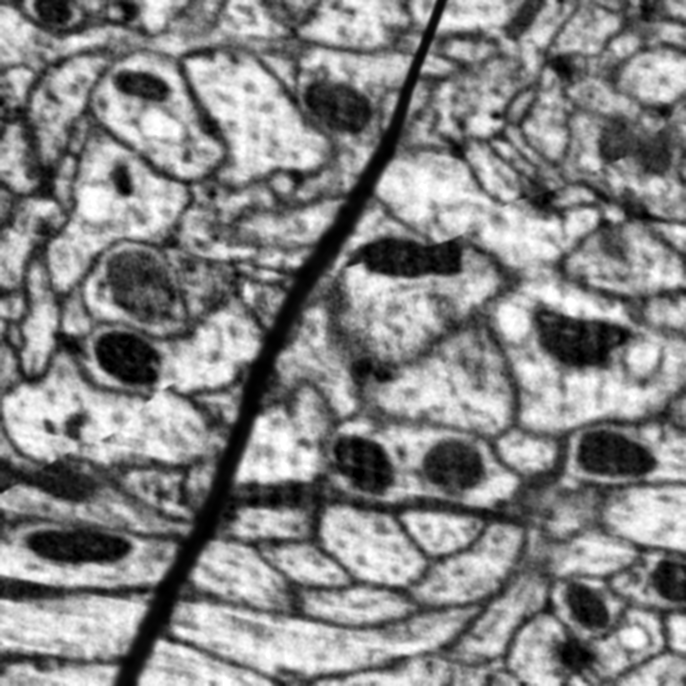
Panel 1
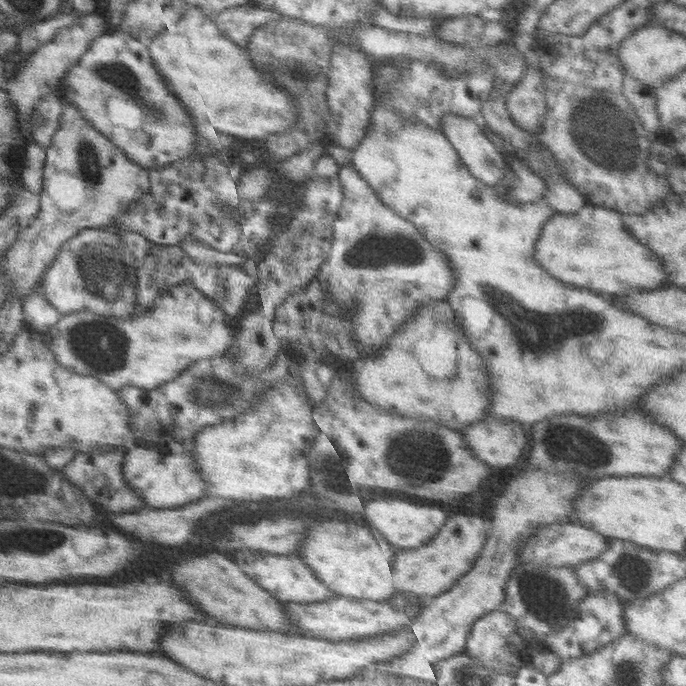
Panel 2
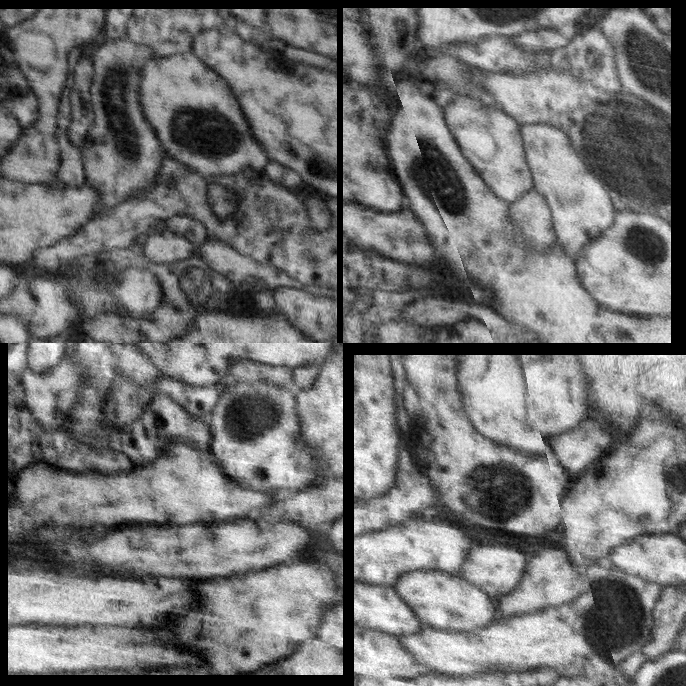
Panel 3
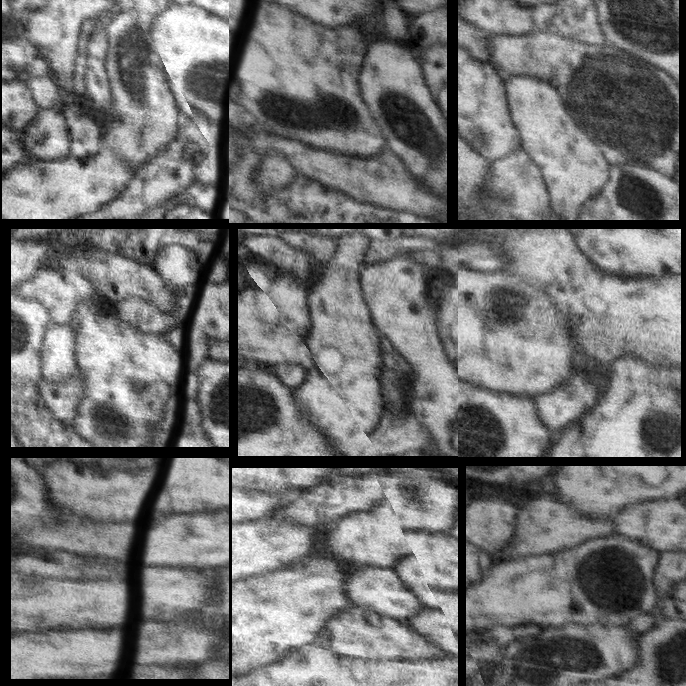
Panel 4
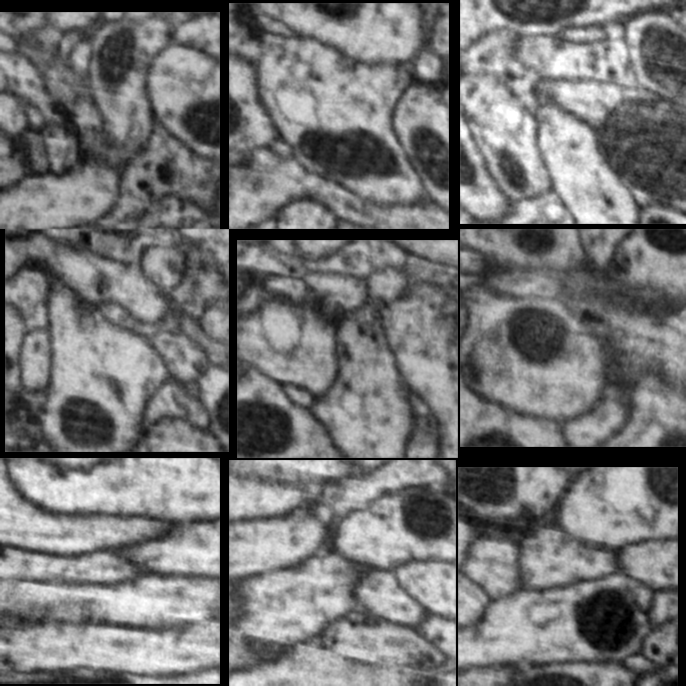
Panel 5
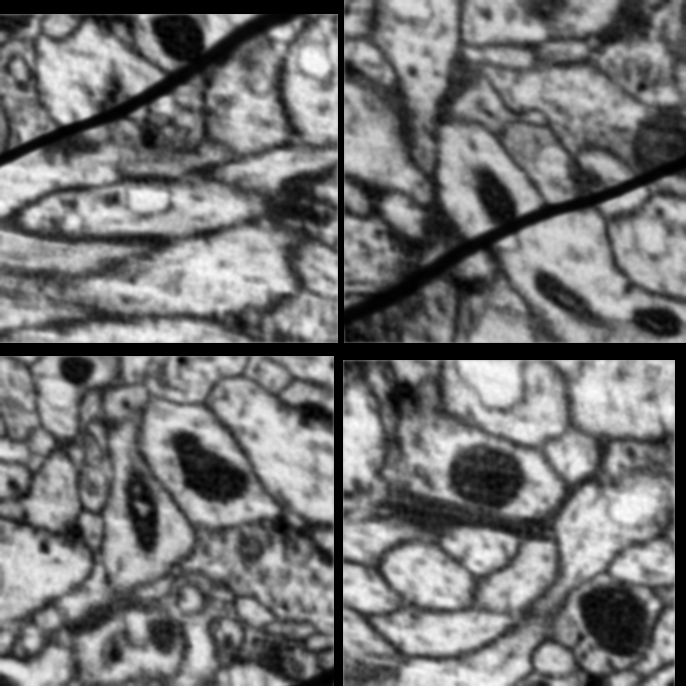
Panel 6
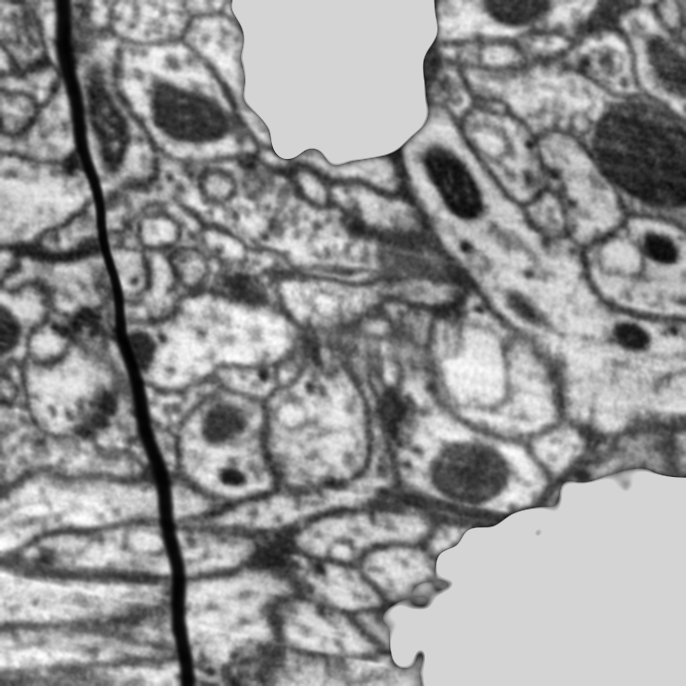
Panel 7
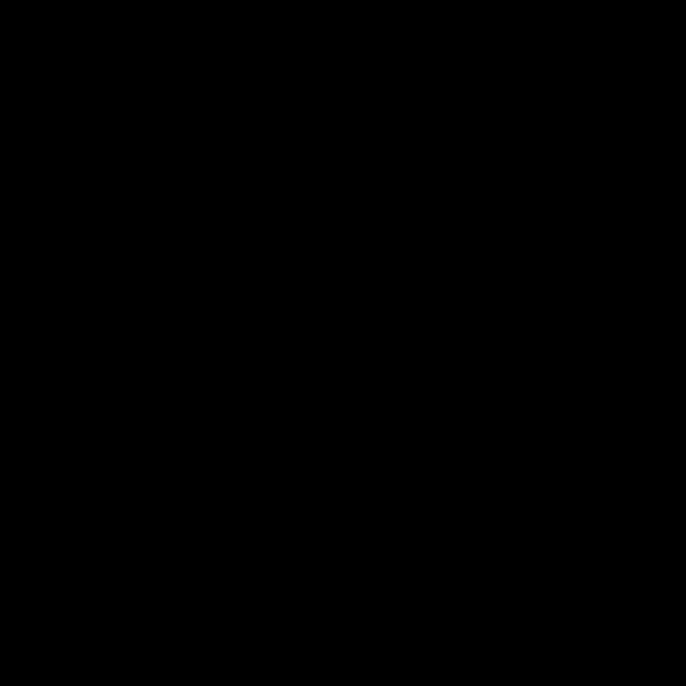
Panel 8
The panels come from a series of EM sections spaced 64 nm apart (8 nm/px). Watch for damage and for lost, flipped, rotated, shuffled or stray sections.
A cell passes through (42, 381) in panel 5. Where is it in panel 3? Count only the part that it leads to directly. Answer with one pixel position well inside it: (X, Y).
(47, 347)

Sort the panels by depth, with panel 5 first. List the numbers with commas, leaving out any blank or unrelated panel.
5, 4, 3, 7, 6, 2, 1

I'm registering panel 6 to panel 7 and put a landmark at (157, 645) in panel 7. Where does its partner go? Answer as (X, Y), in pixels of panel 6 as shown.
(164, 306)

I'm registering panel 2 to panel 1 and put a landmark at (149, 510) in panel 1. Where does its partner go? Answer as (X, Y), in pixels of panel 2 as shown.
(79, 503)

